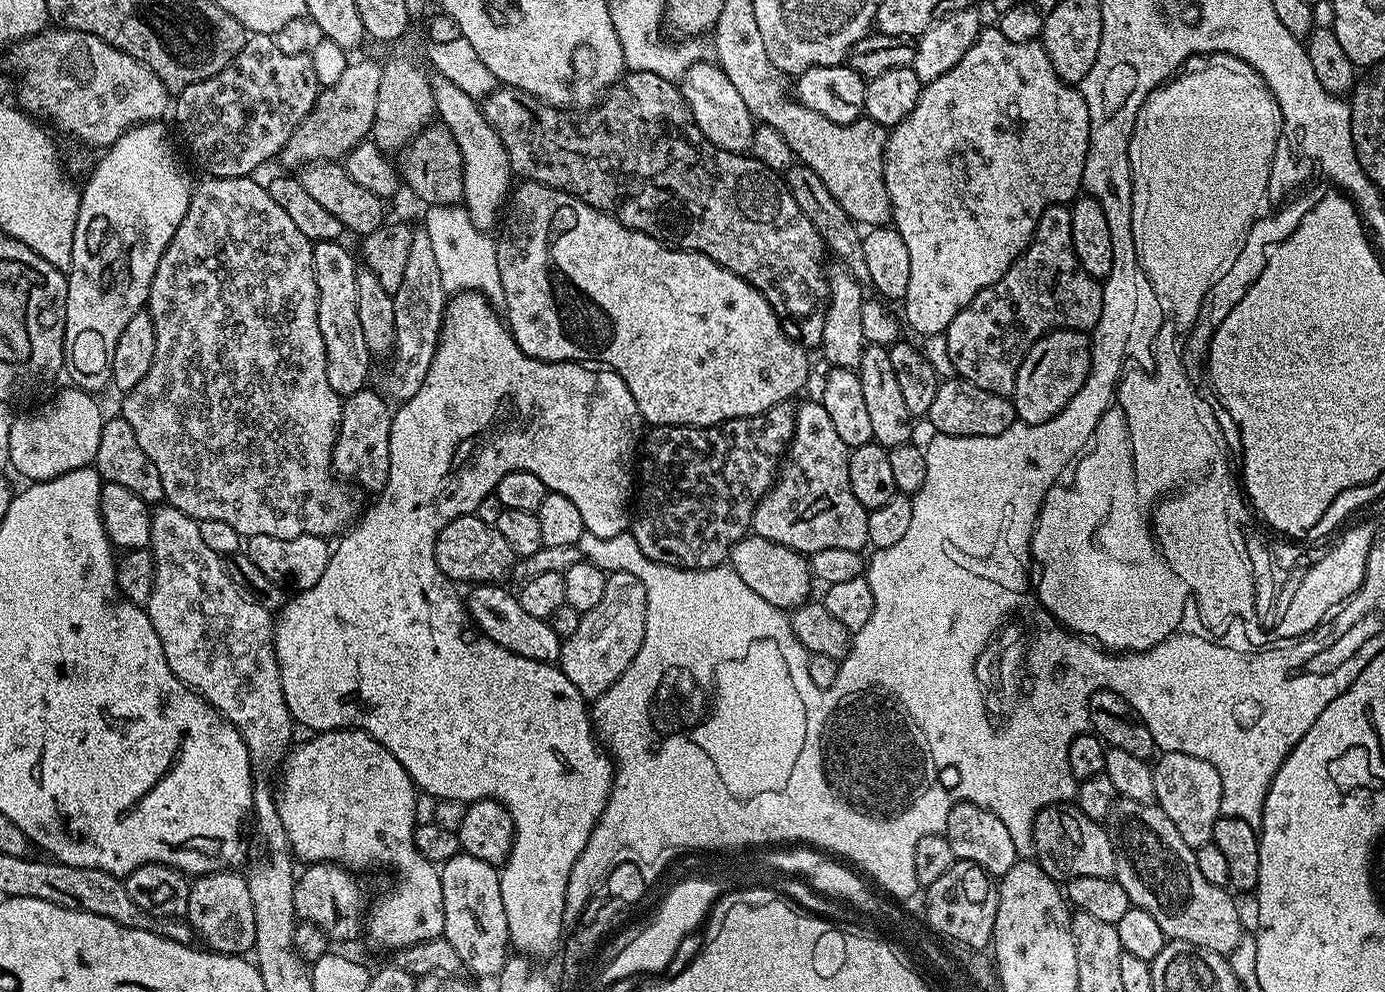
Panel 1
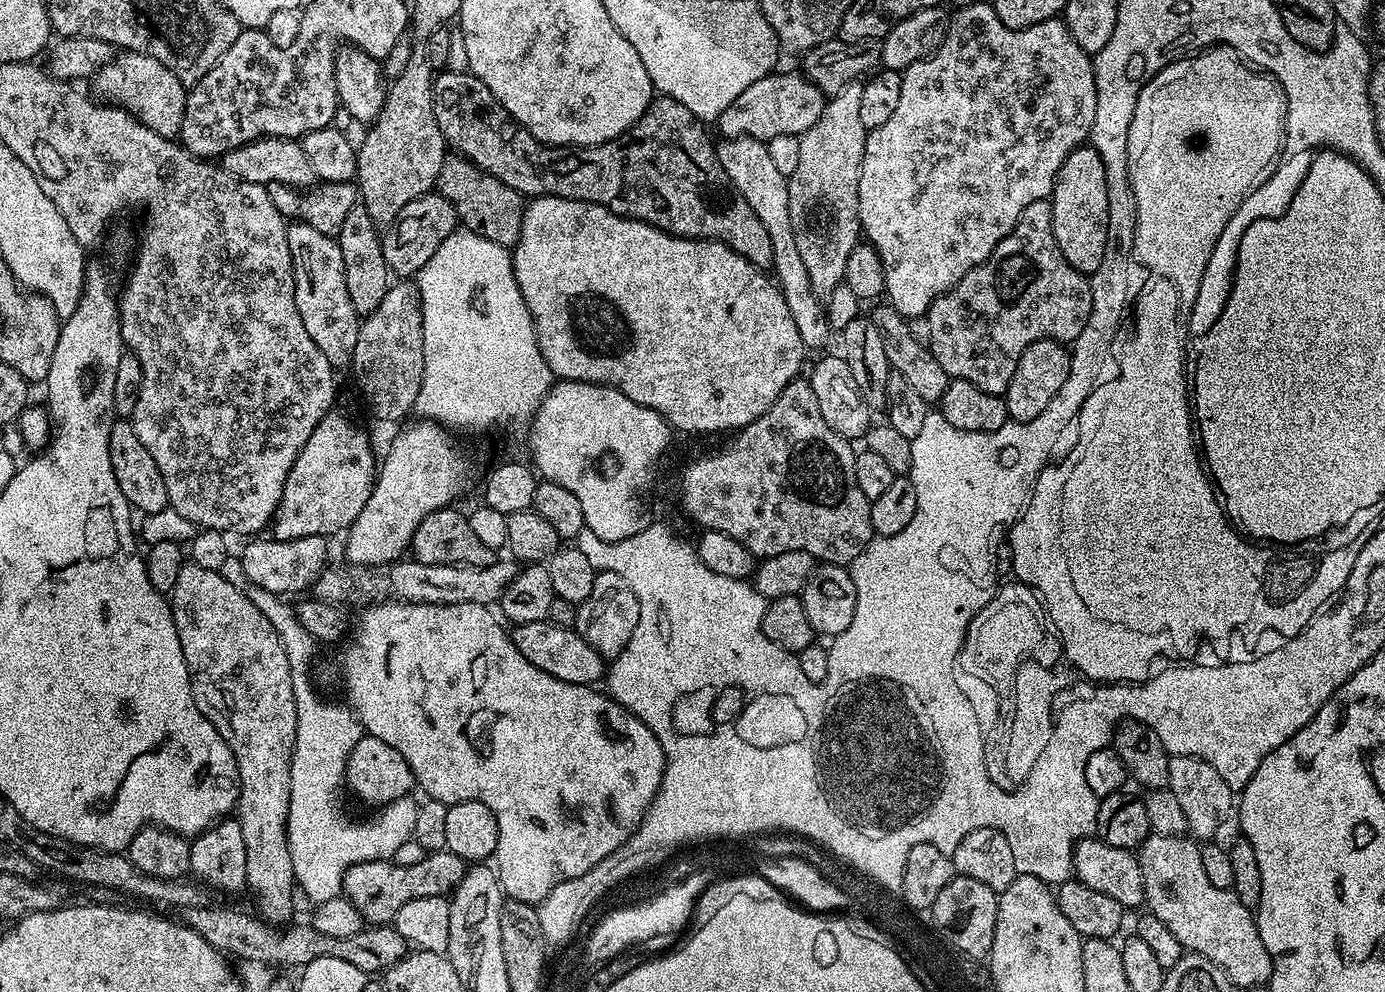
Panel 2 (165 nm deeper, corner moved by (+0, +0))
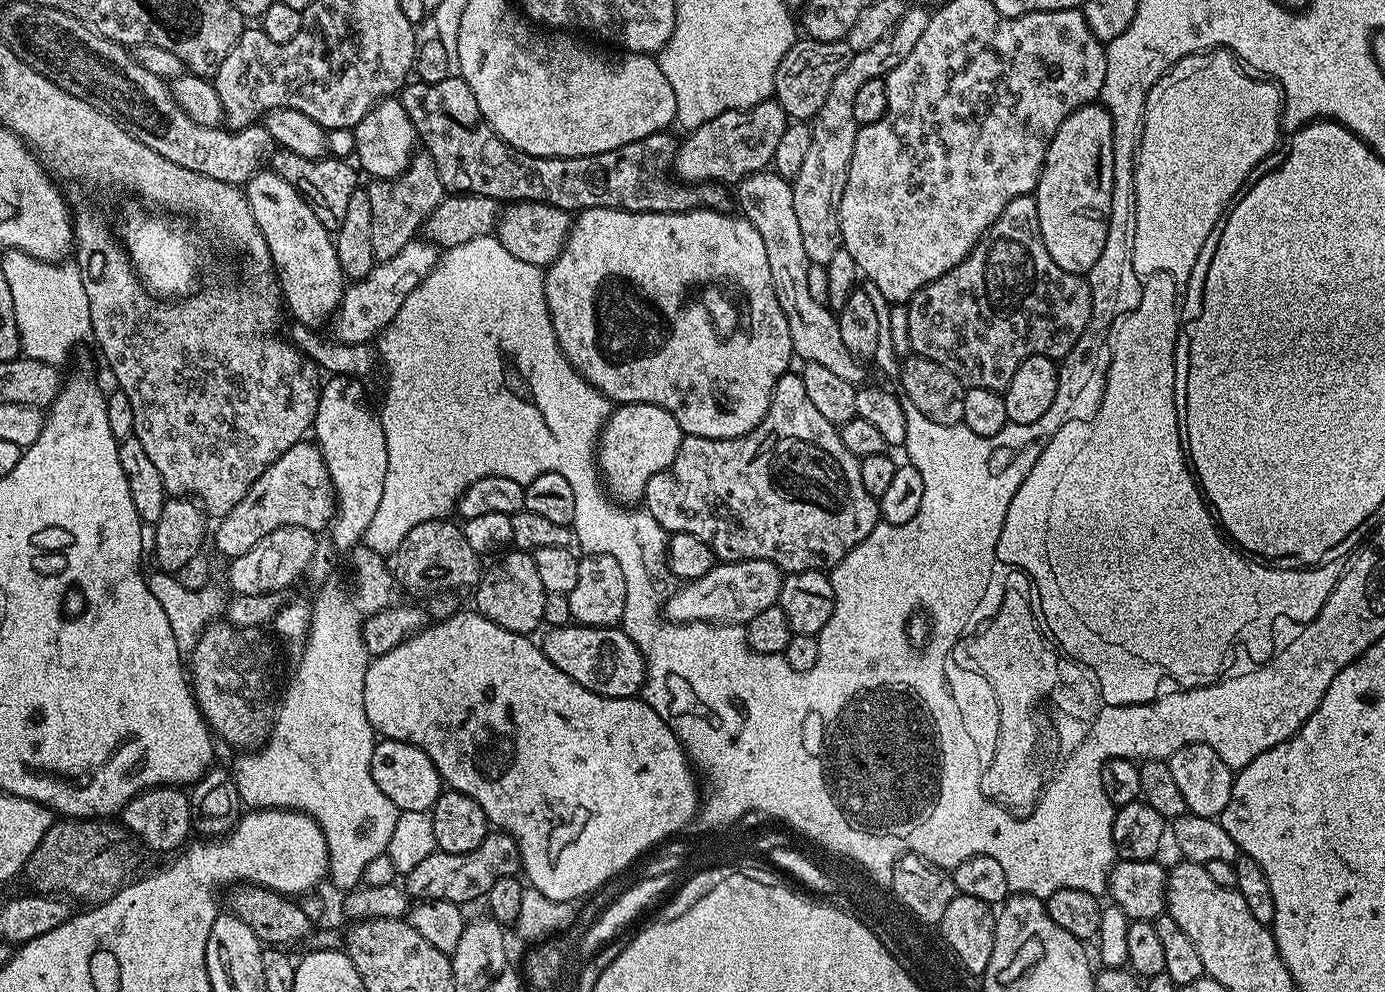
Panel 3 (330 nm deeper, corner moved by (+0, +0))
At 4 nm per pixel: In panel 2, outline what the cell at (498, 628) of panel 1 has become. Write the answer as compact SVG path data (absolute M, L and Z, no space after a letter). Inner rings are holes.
M547 619L515 625L510 635L518 654L522 654L526 662L538 666L538 670L546 670L546 674L554 674L554 678L562 678L562 682L596 686L599 685L599 680L601 683L605 679L605 657L600 656L598 650L594 650L594 646L586 642L586 638L578 635L575 627L563 628Z

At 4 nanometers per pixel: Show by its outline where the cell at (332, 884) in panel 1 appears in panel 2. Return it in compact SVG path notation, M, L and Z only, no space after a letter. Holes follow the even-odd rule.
M445 850L429 852L421 857L413 864L396 864L400 862L392 860L358 862L358 866L350 866L350 870L346 870L343 895L348 897L369 925L375 926L392 924L398 910L402 910L406 902L414 902L418 898L447 897L462 882L466 861L458 858L458 854Z

